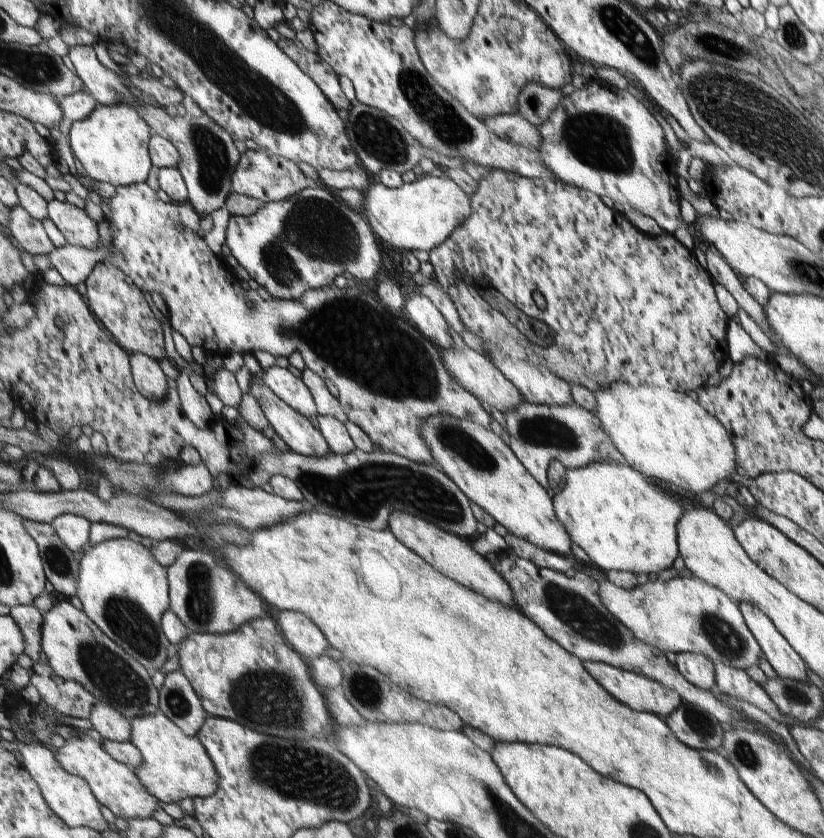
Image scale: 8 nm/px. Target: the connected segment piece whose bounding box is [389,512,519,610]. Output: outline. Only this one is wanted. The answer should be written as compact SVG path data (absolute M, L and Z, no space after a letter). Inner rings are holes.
M393 512L389 516L389 530L393 532L393 536L397 536L397 540L401 540L401 544L405 544L409 550L413 550L417 556L421 556L425 562L429 562L441 574L449 576L451 580L455 580L455 582L459 582L467 588L471 588L473 592L481 594L483 598L489 598L489 600L501 602L503 606L519 610L517 602L513 598L515 594L509 588L509 582L493 568L489 558L475 552L475 548L471 544L471 538L449 534L449 532L437 528L435 524L429 524L427 520L405 514L405 512Z

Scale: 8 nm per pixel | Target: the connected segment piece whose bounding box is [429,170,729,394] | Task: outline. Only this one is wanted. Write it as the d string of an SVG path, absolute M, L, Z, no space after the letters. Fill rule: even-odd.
M487 170L487 176L483 176L481 180L477 180L477 190L469 196L469 206L471 206L471 214L463 220L461 226L457 226L453 230L453 234L443 242L439 244L437 248L433 248L429 252L429 264L433 266L433 278L435 282L449 294L451 302L455 304L457 308L457 314L463 322L463 326L477 334L479 332L479 322L471 322L471 318L479 318L479 310L485 312L485 302L477 296L477 282L485 282L489 284L491 288L495 288L499 294L503 294L515 308L519 308L523 314L543 322L551 332L553 332L553 344L549 344L547 348L541 348L541 354L539 354L539 362L543 366L547 366L551 370L551 374L563 378L567 384L573 382L573 384L581 384L585 386L589 392L595 392L595 390L605 390L609 386L609 372L607 368L615 368L611 366L609 362L609 356L625 356L625 360L631 358L633 368L641 368L641 362L647 364L647 380L665 380L665 382L673 382L673 390L677 392L689 392L689 390L699 390L707 384L707 376L715 370L719 370L719 366L727 360L729 356L729 348L727 348L727 324L729 324L729 316L721 310L719 302L717 302L717 294L715 294L715 284L709 276L709 272L705 272L699 262L695 260L695 254L691 250L687 250L685 246L681 246L673 234L665 234L661 232L659 236L649 236L649 234L643 234L641 230L637 230L621 212L617 212L615 208L607 208L599 196L595 192L587 192L587 190L581 190L581 188L575 188L575 186L569 186L561 180L555 180L555 178L525 178L525 176L519 176L519 174L511 174L511 172L505 172L505 170ZM453 270L459 270L459 274L455 276ZM457 278L459 280L465 280L467 278L485 278L485 280L477 280L477 282L455 282ZM539 292L541 298L545 300L545 308L537 308L535 302L533 302L533 294Z

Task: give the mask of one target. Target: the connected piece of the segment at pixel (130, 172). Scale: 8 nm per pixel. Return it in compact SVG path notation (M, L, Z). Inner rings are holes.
M99 106L83 120L71 122L67 132L69 148L75 160L83 166L91 180L107 182L115 188L143 184L151 164L149 164L149 138L151 130L143 118L129 106Z

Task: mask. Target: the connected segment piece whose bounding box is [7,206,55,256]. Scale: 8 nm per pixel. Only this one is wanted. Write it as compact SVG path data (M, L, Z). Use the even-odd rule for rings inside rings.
M15 206L9 210L7 220L9 234L17 240L17 246L25 250L27 254L49 254L55 246L51 246L45 230L41 228L41 222L29 216L21 206Z

